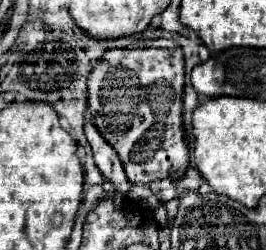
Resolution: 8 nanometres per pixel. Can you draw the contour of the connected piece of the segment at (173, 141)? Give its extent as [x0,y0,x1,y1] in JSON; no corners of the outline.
[87,48,189,174]

